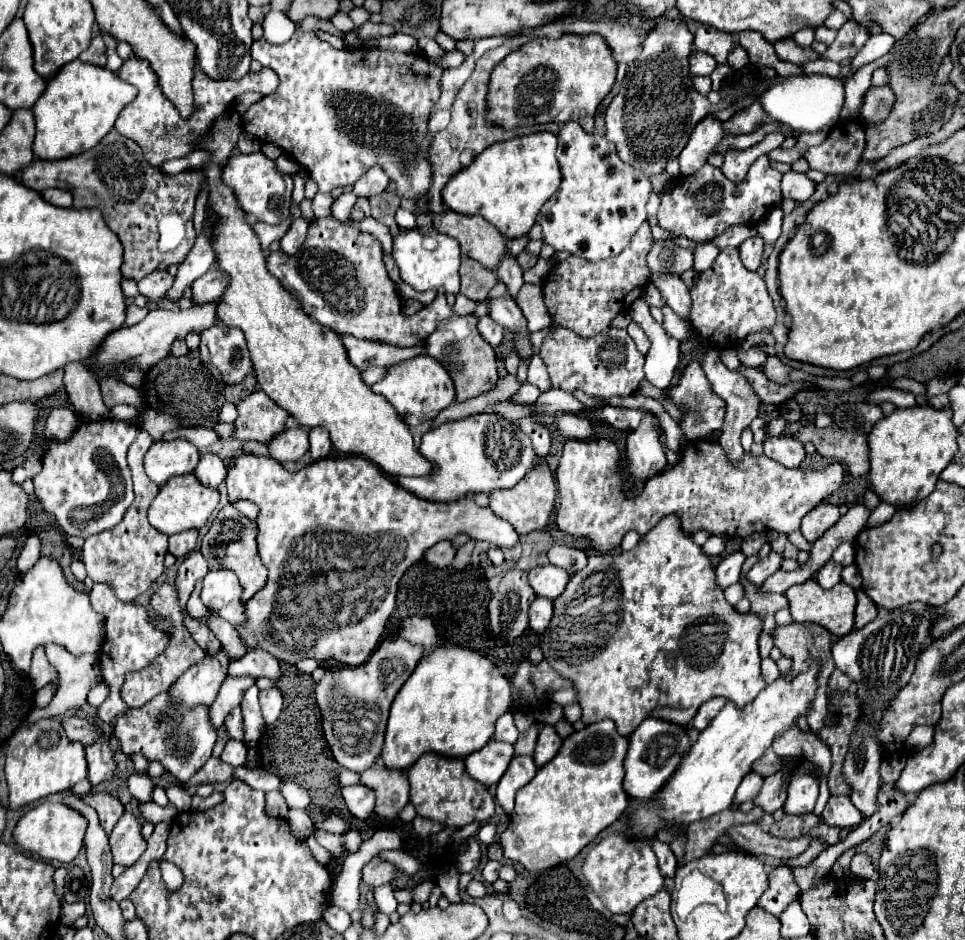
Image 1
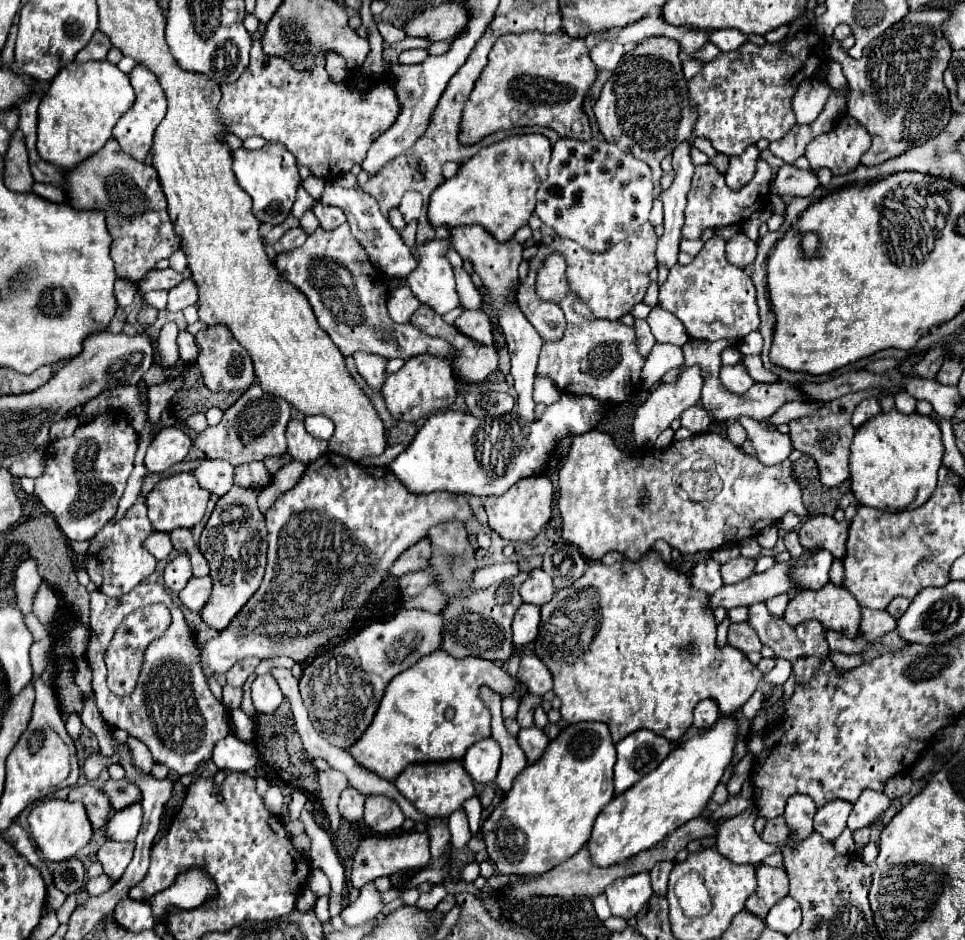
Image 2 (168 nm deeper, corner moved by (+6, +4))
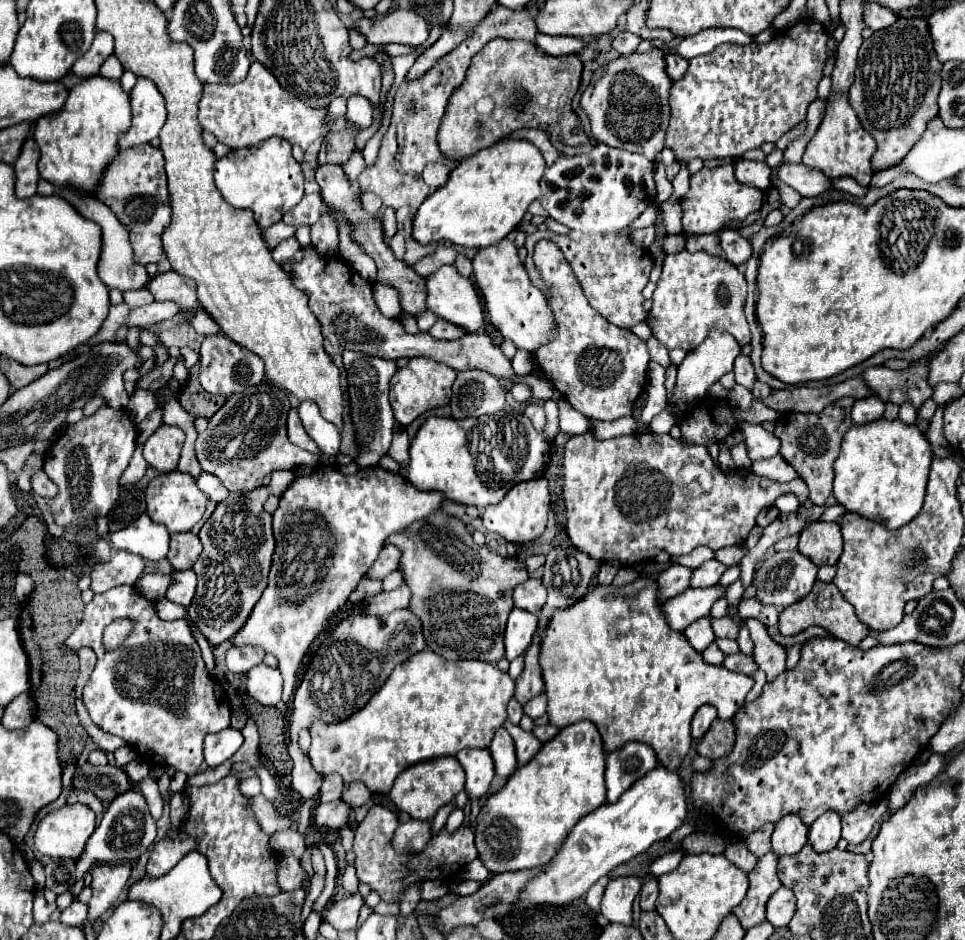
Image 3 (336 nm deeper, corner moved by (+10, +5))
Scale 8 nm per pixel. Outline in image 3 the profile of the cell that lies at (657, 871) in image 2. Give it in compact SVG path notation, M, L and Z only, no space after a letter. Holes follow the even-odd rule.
M650 879L650 881L646 881L642 885L642 891L640 891L640 909L642 911L654 911L656 897L658 897L658 883L656 883L656 879Z

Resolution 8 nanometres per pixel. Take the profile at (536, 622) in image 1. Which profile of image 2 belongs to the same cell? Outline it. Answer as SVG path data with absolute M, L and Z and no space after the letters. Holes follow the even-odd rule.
M522 604L514 616L514 646L522 648L524 644L532 642L538 634L540 624L540 606L534 604Z

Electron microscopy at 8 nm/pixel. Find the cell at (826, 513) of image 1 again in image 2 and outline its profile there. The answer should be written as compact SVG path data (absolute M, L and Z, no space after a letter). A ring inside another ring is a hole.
M816 514L810 516L802 528L798 530L800 534L800 544L808 548L826 548L834 554L834 558L842 558L846 552L846 538L848 538L848 522L836 522L832 516Z

